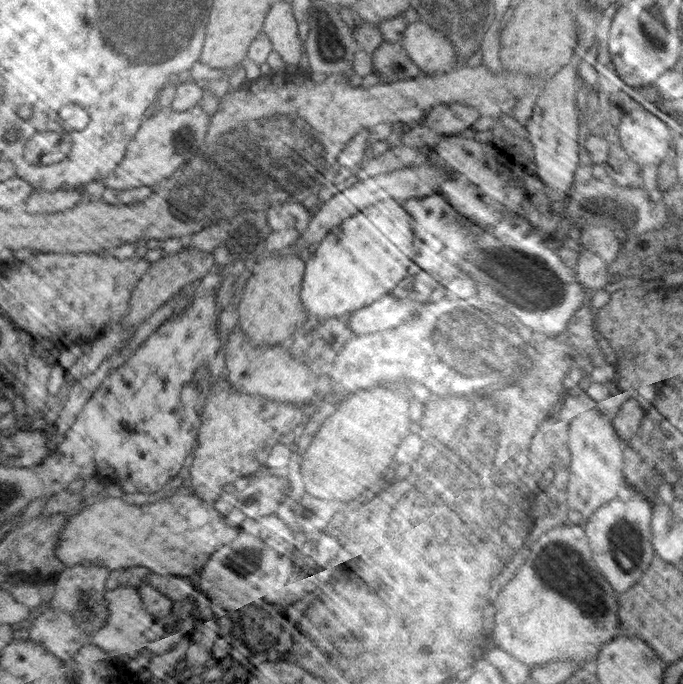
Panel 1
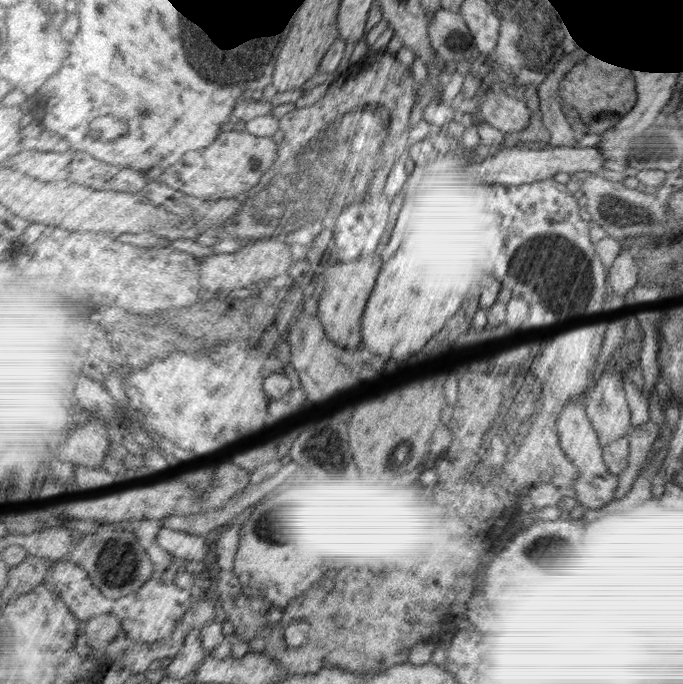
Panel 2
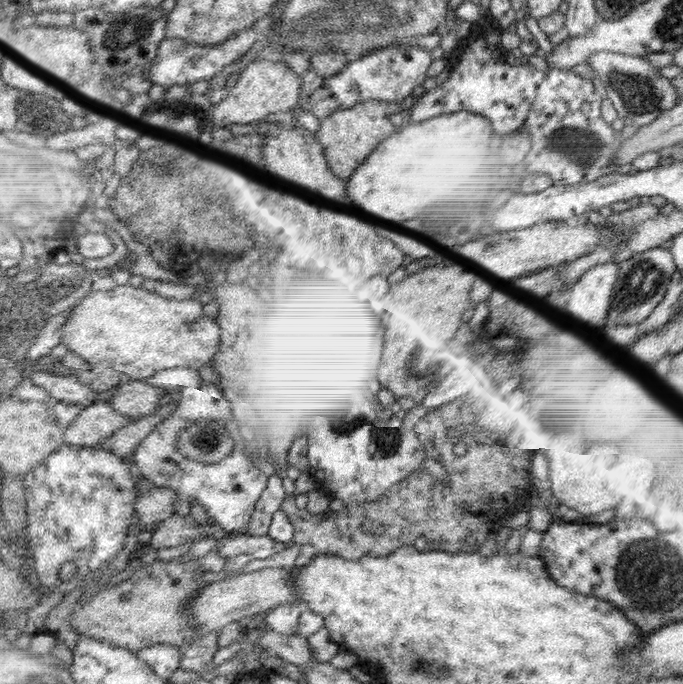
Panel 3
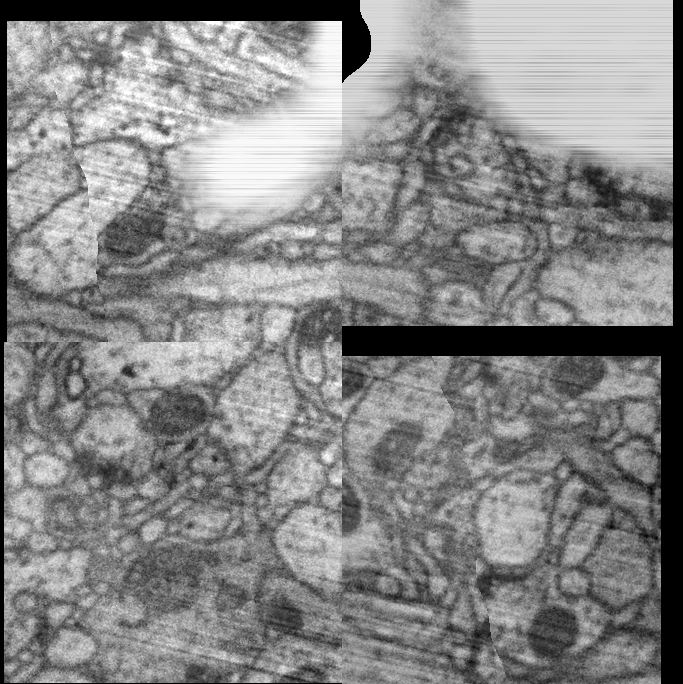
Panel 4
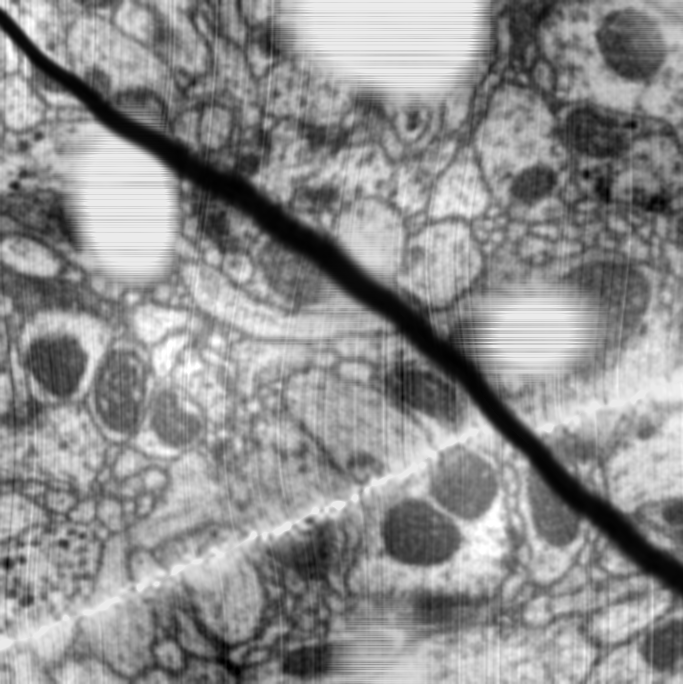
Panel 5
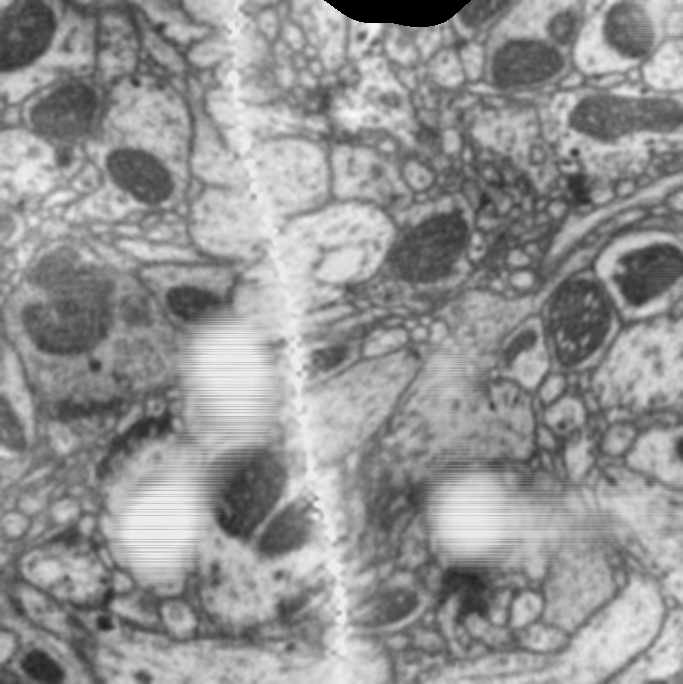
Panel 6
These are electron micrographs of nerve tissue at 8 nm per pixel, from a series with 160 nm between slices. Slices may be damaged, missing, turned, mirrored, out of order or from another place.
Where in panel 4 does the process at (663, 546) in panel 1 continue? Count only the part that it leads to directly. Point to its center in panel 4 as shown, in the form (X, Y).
(636, 458)

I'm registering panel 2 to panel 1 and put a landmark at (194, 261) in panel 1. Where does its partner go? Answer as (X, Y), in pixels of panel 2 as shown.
(276, 268)

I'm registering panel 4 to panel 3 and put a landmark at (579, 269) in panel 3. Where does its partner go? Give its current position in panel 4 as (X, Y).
(265, 314)

